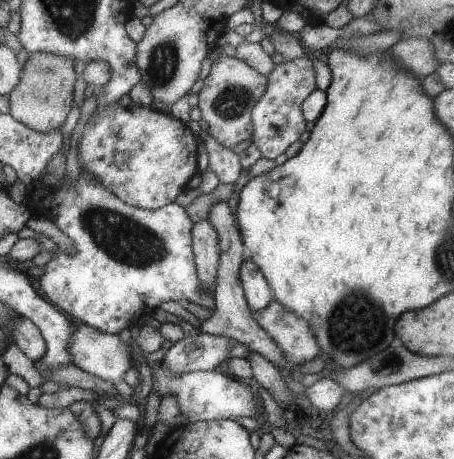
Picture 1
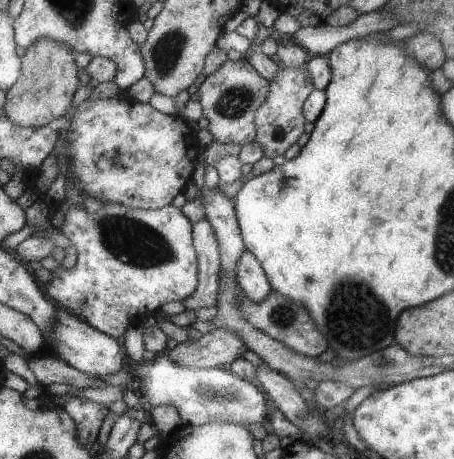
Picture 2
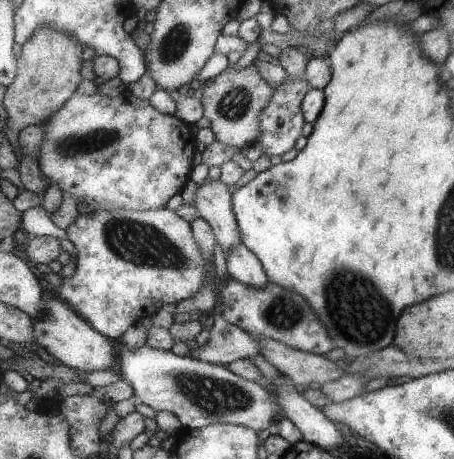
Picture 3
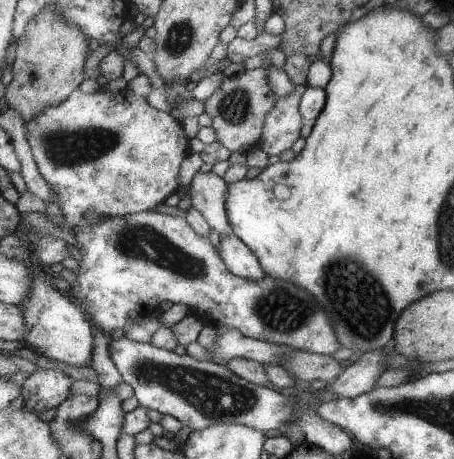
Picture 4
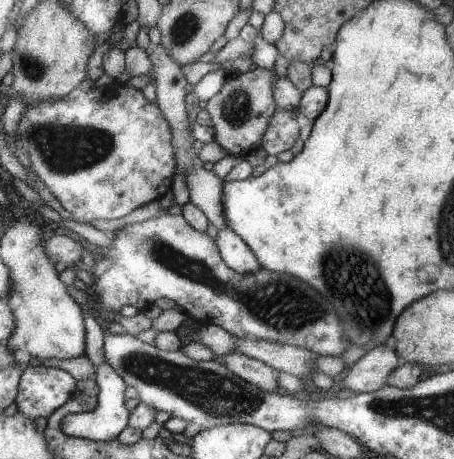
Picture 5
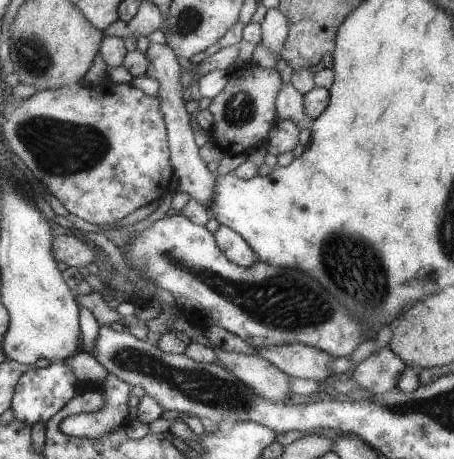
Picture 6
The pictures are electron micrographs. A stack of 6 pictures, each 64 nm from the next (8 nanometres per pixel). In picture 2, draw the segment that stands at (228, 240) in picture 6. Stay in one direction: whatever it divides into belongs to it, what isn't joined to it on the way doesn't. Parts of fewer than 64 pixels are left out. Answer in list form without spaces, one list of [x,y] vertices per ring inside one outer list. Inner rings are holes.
[[[245,250],[245,254],[239,258],[237,282],[243,286],[243,292],[247,292],[257,302],[263,302],[273,292],[273,284],[269,280],[265,266],[249,250]]]

